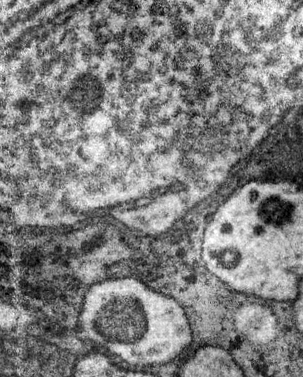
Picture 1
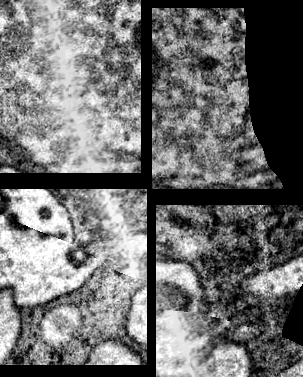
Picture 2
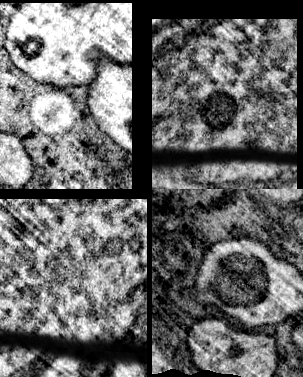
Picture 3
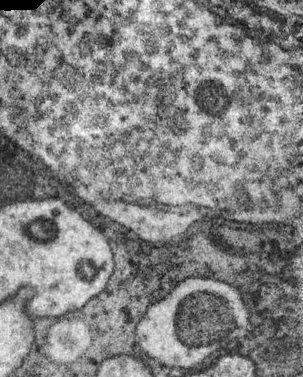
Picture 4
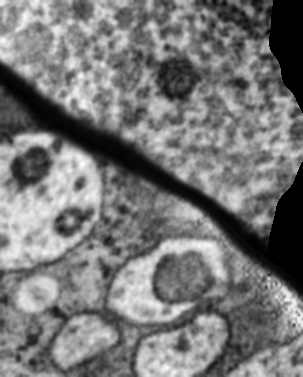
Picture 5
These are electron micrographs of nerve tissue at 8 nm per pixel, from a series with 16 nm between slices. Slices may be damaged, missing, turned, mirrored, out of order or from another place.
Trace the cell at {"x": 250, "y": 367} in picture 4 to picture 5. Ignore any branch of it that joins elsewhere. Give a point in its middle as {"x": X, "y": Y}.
{"x": 167, "y": 358}

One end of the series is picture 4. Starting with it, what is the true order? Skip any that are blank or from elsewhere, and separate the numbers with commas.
4, 3, 5, 1, 2

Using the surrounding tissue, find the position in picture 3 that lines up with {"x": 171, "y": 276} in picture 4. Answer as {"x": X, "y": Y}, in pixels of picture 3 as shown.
{"x": 271, "y": 237}

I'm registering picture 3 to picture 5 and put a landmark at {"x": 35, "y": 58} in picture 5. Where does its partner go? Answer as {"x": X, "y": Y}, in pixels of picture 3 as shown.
{"x": 58, "y": 282}

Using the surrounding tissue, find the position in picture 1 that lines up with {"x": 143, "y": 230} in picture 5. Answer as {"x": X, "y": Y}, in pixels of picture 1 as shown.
{"x": 158, "y": 271}

